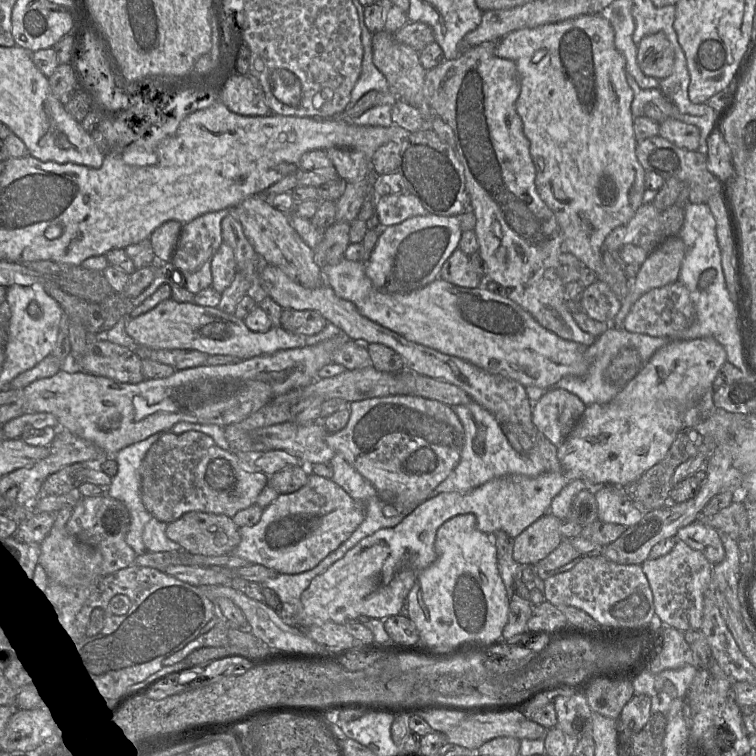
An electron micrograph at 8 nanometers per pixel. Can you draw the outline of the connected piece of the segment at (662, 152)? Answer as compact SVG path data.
M657 135L637 142L635 153L645 171L655 172L664 179L674 177L686 182L689 186L689 202L693 204L707 203L714 194L722 196L722 181L708 169L707 157L702 150L679 148Z

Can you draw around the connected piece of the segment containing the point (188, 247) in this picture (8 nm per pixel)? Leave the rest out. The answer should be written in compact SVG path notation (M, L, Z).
M230 210L209 212L183 225L178 244L172 256L172 262L181 273L184 285L194 295L212 286L211 263L223 242L222 220L229 213Z

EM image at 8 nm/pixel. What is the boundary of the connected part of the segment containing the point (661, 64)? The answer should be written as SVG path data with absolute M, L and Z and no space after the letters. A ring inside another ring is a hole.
M663 32L649 34L637 45L637 62L644 74L662 80L674 69L675 52Z

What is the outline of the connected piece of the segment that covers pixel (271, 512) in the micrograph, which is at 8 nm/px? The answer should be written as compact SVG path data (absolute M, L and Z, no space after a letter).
M309 474L306 484L295 492L279 494L267 506L254 526L240 527L240 543L230 553L252 564L262 565L278 574L299 574L317 566L328 554L346 541L365 519L365 506L328 478Z

